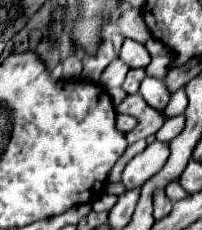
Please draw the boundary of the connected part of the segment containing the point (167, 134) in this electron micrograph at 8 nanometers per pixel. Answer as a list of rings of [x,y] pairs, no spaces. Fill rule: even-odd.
[[[184,115],[170,117],[170,119],[164,121],[164,125],[160,127],[160,131],[156,133],[156,139],[160,139],[160,141],[170,141],[170,139],[174,139],[174,137],[180,133],[182,127],[184,127]]]

